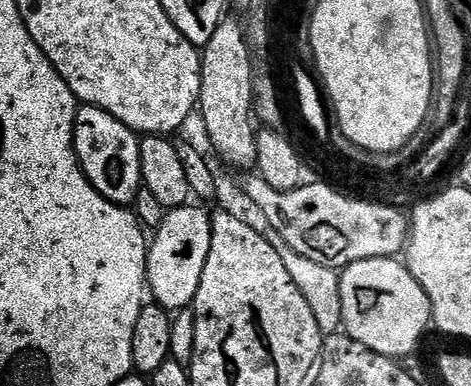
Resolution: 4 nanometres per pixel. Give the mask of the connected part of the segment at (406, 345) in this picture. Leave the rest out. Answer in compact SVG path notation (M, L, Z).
M376 257L354 261L339 273L343 331L374 354L395 360L413 352L433 314L423 286L399 259Z

